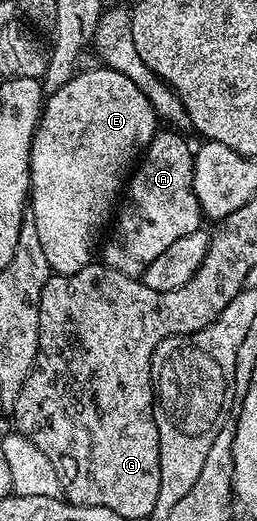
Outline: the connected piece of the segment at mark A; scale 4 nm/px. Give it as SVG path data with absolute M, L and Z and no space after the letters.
M158 131L145 147L123 189L123 199L116 209L111 231L100 245L100 259L111 270L119 270L119 274L144 277L147 266L151 266L151 262L171 246L171 242L202 227L201 203L193 189L194 149L189 149L180 131L169 131L173 132Z

